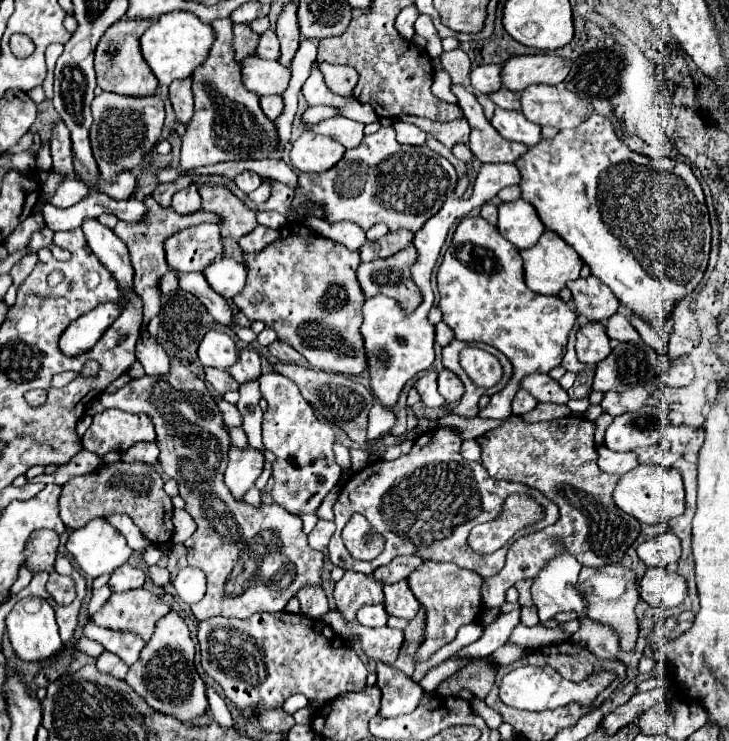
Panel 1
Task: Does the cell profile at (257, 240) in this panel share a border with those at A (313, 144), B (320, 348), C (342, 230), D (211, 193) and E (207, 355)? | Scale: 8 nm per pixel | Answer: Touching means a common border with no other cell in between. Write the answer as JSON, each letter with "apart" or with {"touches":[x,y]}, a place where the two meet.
{"A":"apart","B":{"touches":[265,246]},"C":"apart","D":{"touches":[247,232]},"E":"apart"}

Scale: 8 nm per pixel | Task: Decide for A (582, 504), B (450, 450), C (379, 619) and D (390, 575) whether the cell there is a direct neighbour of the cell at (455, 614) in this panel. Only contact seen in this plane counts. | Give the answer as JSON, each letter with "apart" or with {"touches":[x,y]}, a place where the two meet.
{"A":{"touches":[482,594]},"B":{"touches":[456,565]},"C":"apart","D":{"touches":[414,569]}}

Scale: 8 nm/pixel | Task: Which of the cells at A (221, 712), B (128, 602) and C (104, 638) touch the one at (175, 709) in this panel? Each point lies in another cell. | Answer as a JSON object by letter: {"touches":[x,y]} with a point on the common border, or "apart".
{"A":{"touches":[207,699]},"B":{"touches":[155,624]},"C":{"touches":[139,656]}}

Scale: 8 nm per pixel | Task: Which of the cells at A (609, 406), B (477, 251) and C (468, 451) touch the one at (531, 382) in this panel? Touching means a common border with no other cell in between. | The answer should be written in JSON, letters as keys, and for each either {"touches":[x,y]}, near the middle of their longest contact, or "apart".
{"A":"apart","B":{"touches":[529,374]},"C":"apart"}

